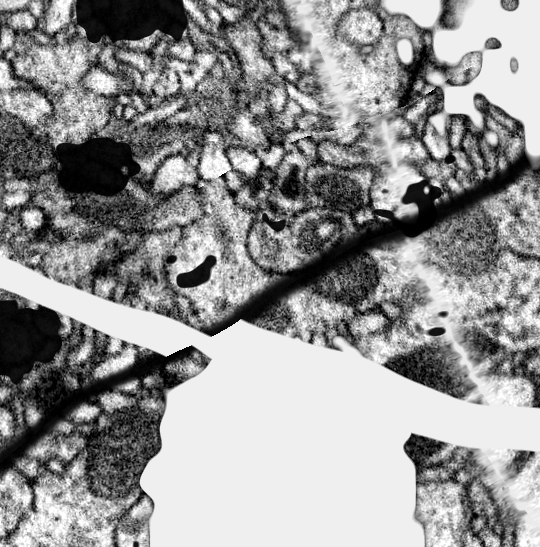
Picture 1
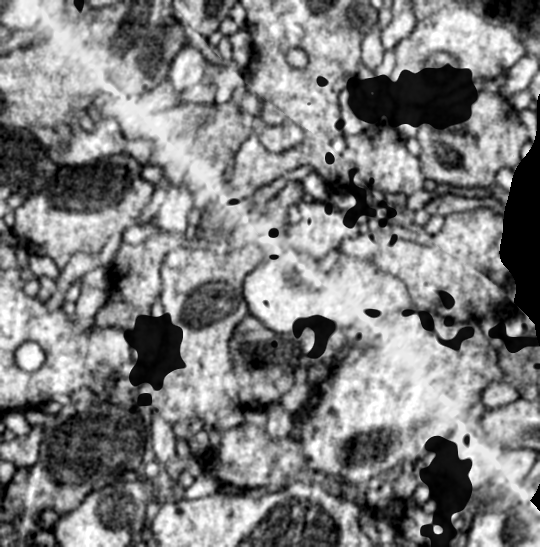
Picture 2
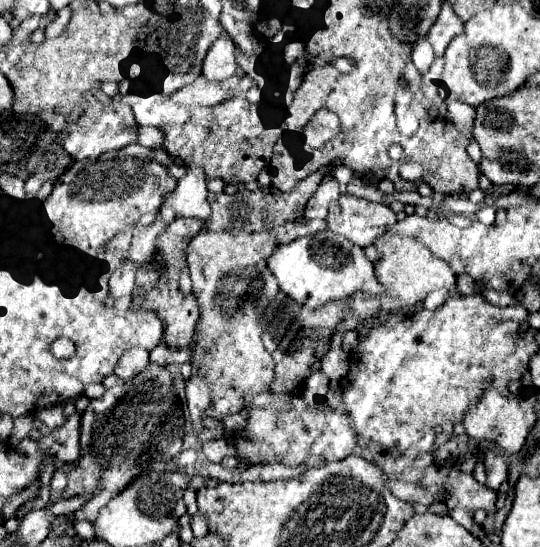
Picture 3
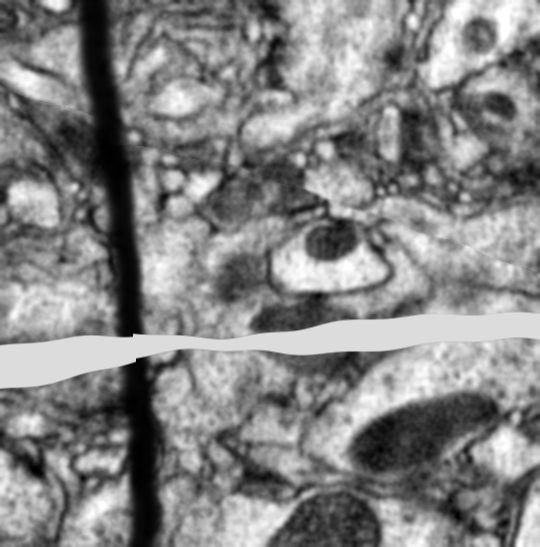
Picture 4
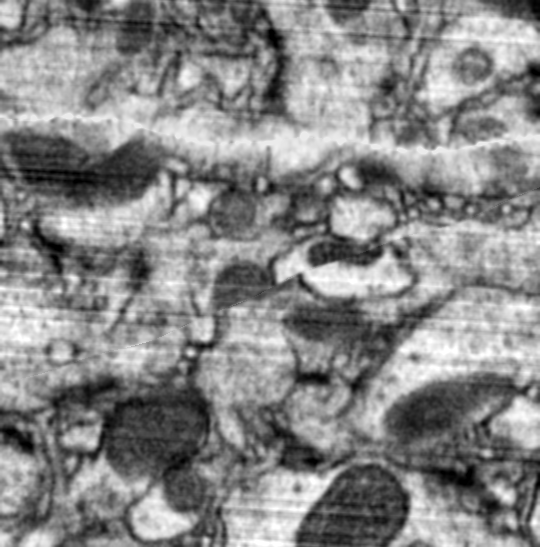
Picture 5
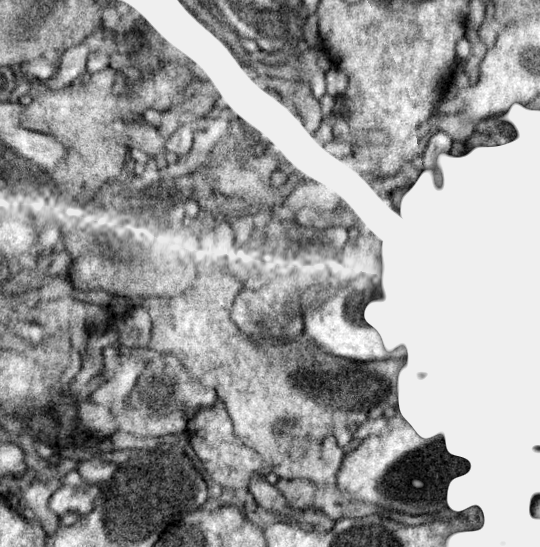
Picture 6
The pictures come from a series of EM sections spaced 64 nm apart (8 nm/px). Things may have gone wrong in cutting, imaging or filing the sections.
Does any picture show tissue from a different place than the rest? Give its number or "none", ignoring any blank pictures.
none

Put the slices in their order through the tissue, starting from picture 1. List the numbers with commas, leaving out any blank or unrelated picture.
1, 6, 4, 5, 2, 3

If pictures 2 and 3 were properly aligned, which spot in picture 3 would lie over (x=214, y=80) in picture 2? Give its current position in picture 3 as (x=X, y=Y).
(x=243, y=74)

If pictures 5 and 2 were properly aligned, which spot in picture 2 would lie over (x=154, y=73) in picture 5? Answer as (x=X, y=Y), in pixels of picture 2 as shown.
(x=147, y=70)

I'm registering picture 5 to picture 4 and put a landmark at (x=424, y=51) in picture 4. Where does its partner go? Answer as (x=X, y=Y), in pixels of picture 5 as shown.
(x=422, y=77)

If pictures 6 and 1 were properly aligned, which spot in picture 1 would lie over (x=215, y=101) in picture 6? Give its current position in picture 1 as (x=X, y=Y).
(x=197, y=45)

